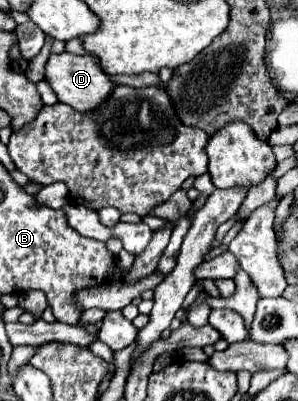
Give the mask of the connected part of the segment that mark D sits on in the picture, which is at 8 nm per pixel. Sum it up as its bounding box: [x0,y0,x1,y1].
[45,53,115,113]

